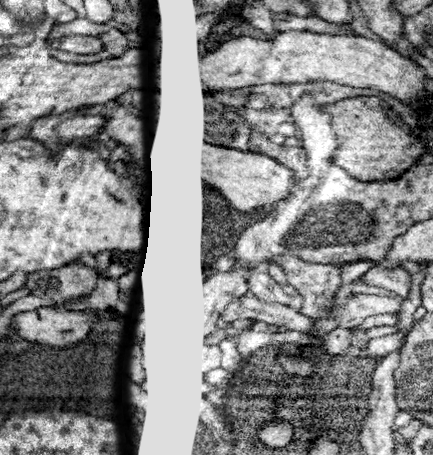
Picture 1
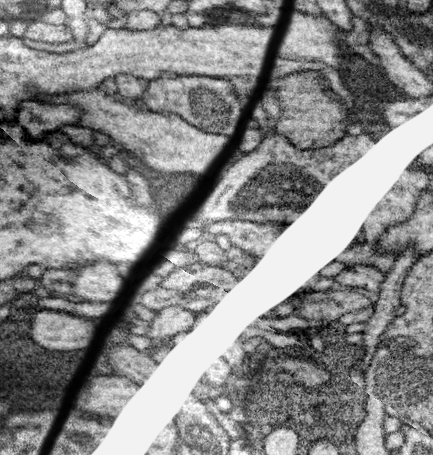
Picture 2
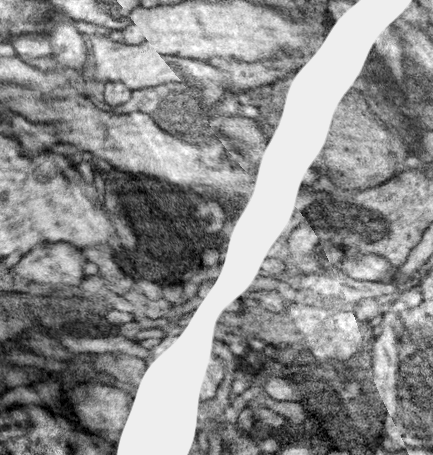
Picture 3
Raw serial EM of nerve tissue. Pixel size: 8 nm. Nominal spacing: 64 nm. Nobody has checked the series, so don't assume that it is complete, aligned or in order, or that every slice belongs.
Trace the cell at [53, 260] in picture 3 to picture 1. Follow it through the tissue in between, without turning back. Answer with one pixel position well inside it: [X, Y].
[78, 281]

